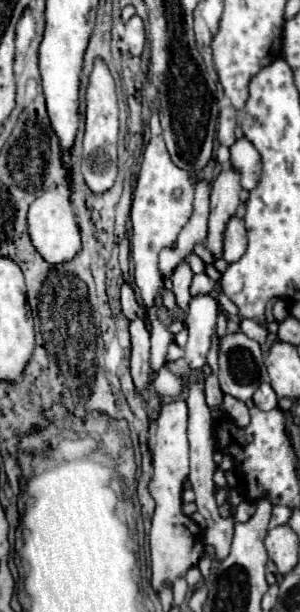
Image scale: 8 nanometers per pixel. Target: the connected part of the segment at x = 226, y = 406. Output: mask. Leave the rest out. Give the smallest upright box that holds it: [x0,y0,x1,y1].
[223,394,249,428]

